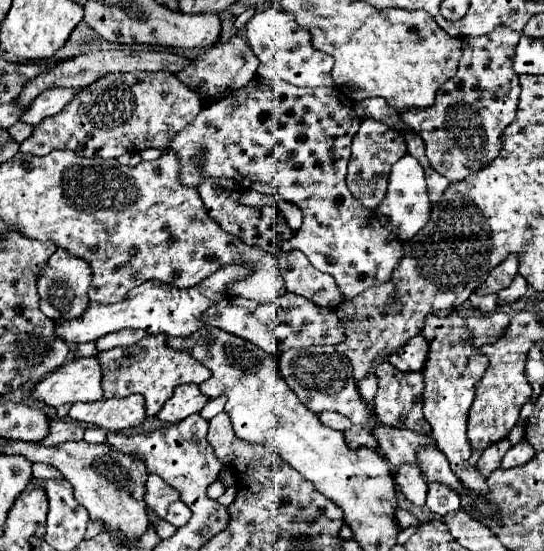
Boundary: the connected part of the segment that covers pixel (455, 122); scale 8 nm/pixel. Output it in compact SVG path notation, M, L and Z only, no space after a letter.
M500 27L484 37L464 39L458 71L436 93L434 105L430 105L428 109L404 109L404 113L400 113L400 119L424 139L426 157L430 159L432 167L438 173L442 173L448 181L466 179L470 173L482 169L492 159L496 159L502 149L500 135L502 135L504 127L514 121L516 107L518 107L518 95L520 95L518 75L512 69L512 57L514 57L514 47L516 47L518 39L520 39L520 33L506 29L506 27Z

